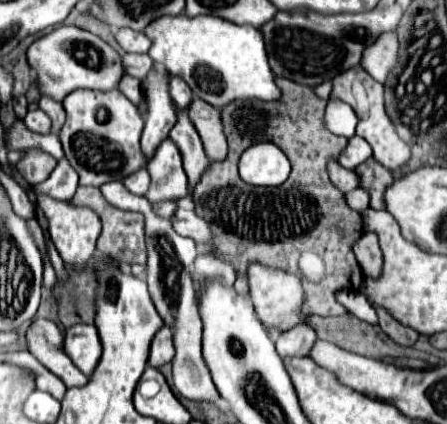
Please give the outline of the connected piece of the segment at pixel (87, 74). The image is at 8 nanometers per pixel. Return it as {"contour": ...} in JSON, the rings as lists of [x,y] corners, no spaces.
{"contour":[[[60,25],[52,33],[36,39],[30,45],[30,67],[38,73],[38,85],[42,95],[54,95],[54,99],[62,101],[68,93],[76,89],[92,89],[92,91],[112,91],[118,87],[124,77],[120,55],[98,35],[84,31],[80,27]]]}

